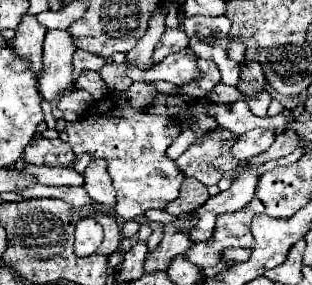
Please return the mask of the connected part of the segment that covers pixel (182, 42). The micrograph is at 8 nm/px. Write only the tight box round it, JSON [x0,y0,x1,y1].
[153,28,189,62]

